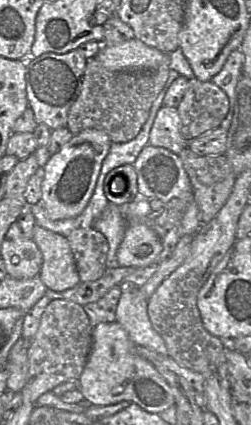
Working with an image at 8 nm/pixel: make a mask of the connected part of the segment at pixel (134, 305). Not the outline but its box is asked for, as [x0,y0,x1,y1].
[115,285,168,355]

